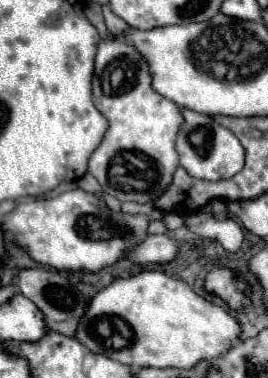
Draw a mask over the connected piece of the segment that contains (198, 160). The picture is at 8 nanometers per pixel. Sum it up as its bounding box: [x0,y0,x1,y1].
[176,110,246,180]

